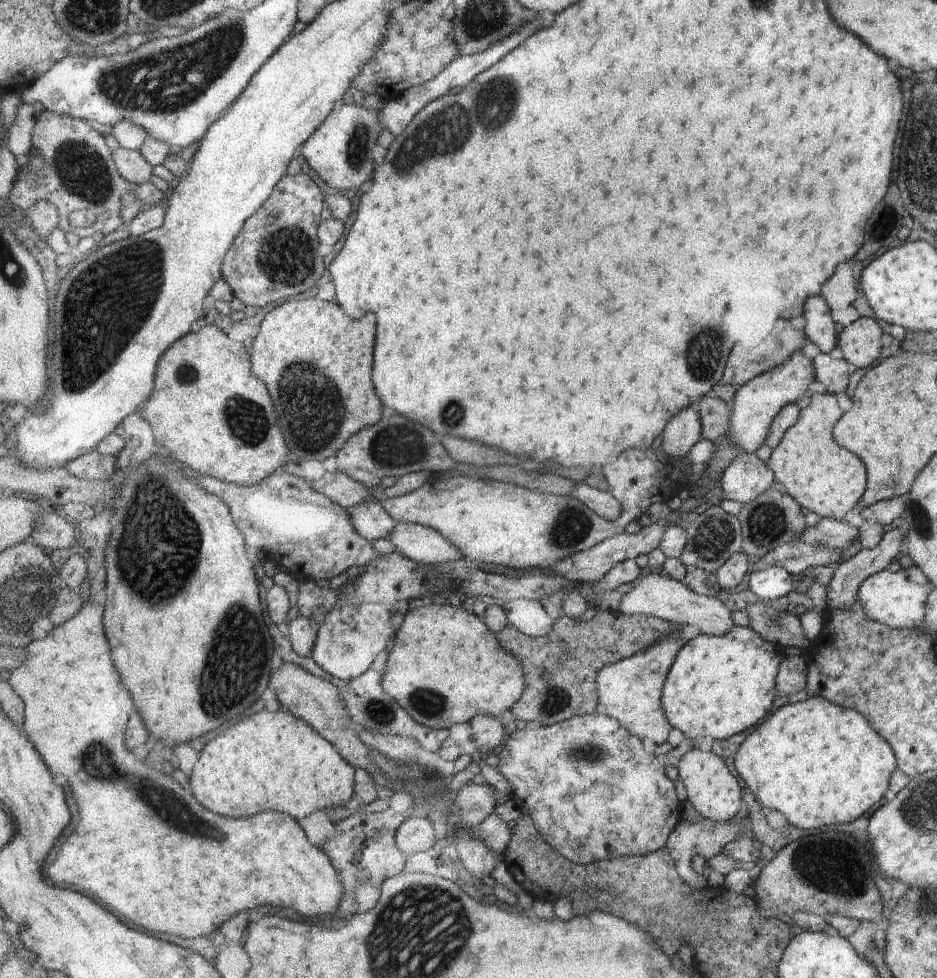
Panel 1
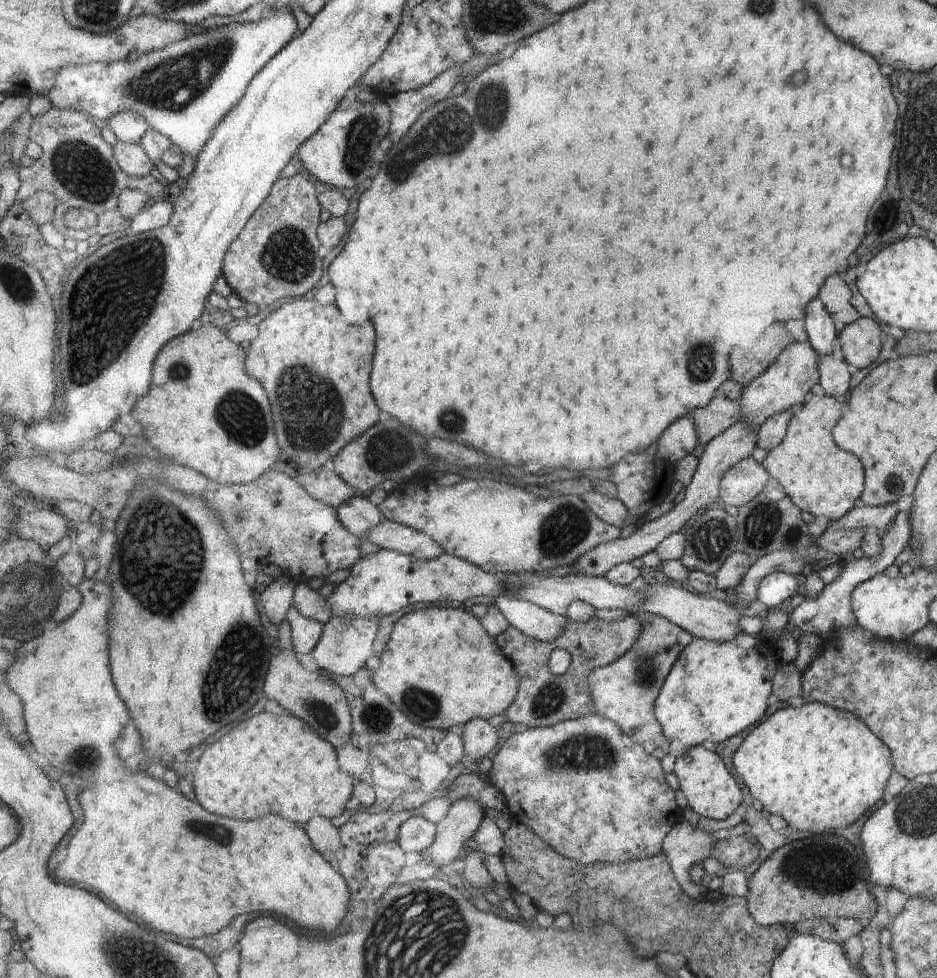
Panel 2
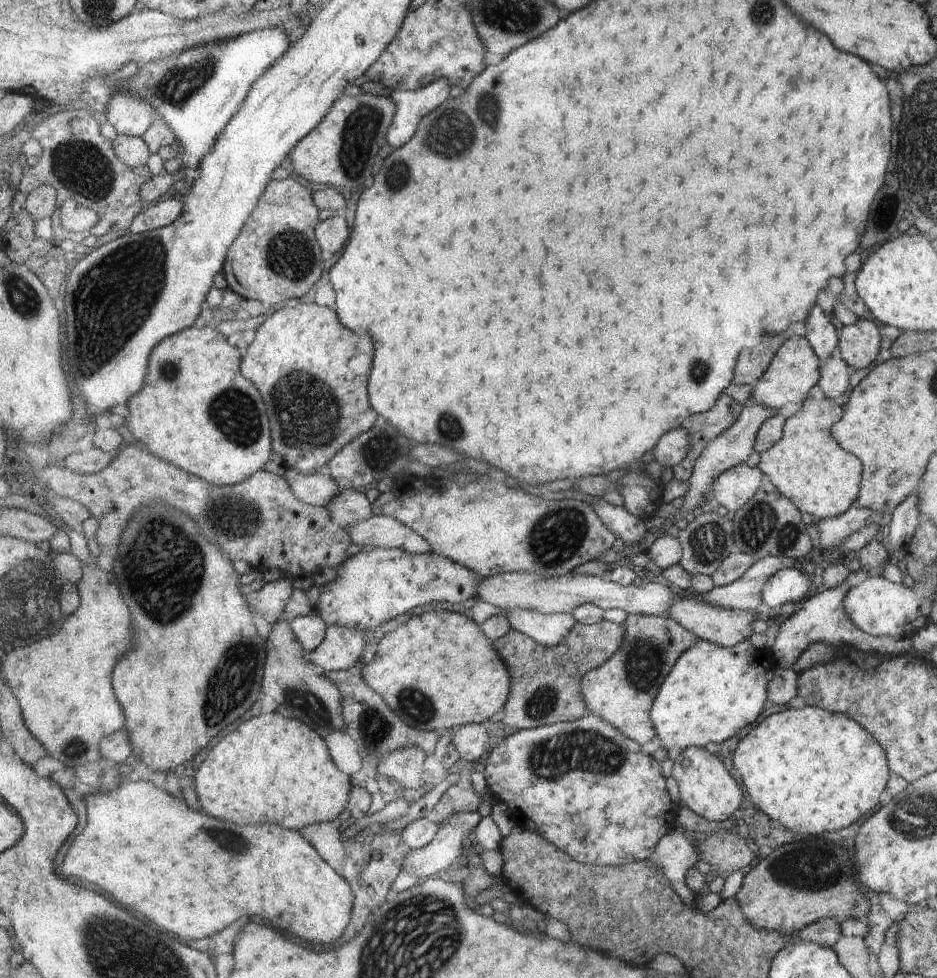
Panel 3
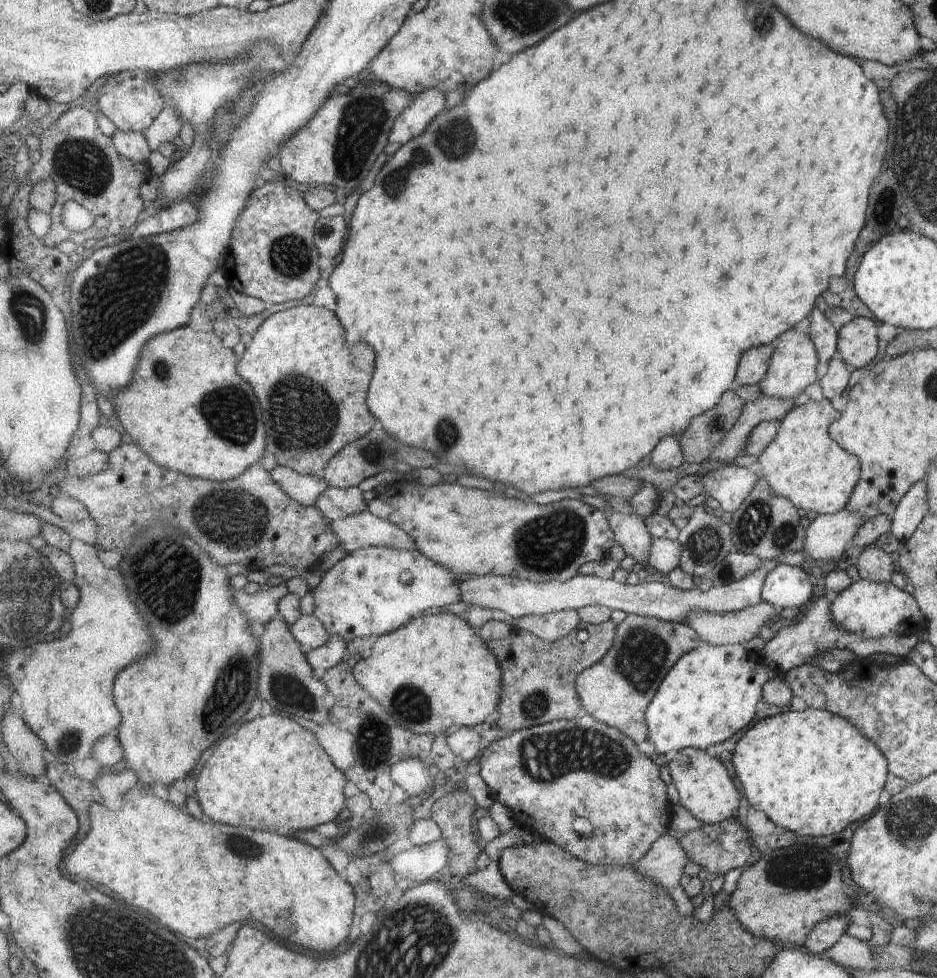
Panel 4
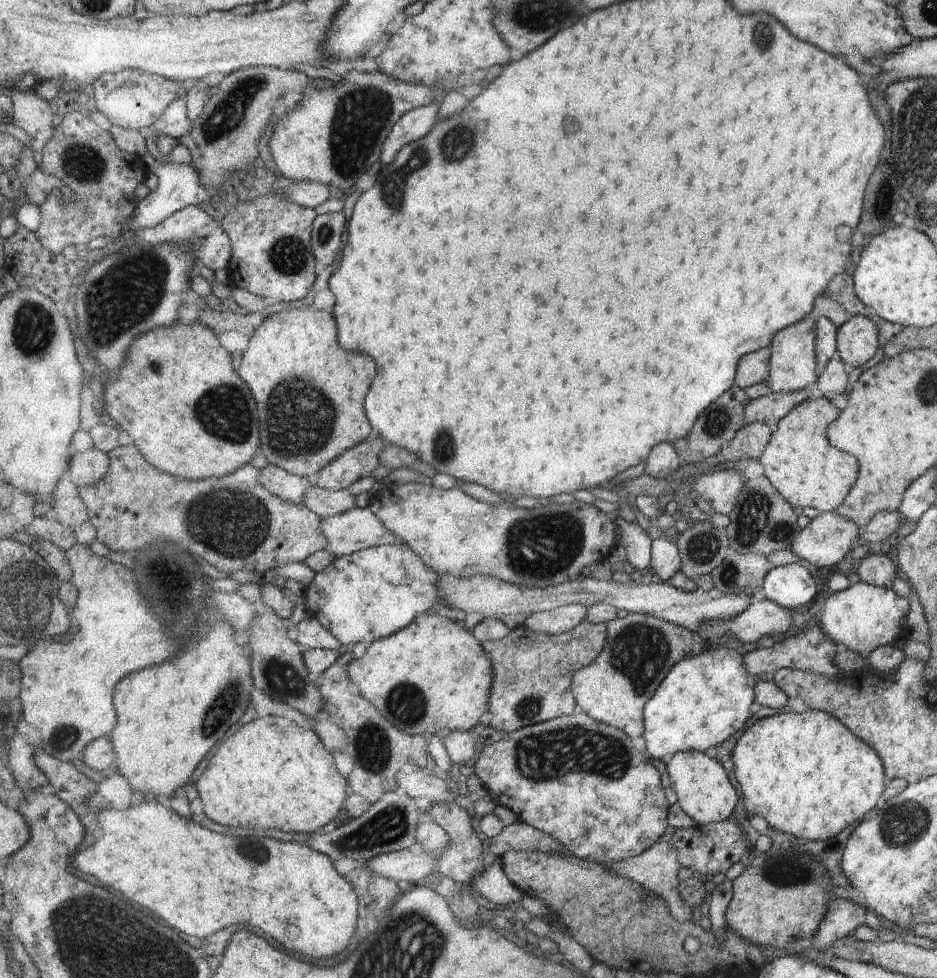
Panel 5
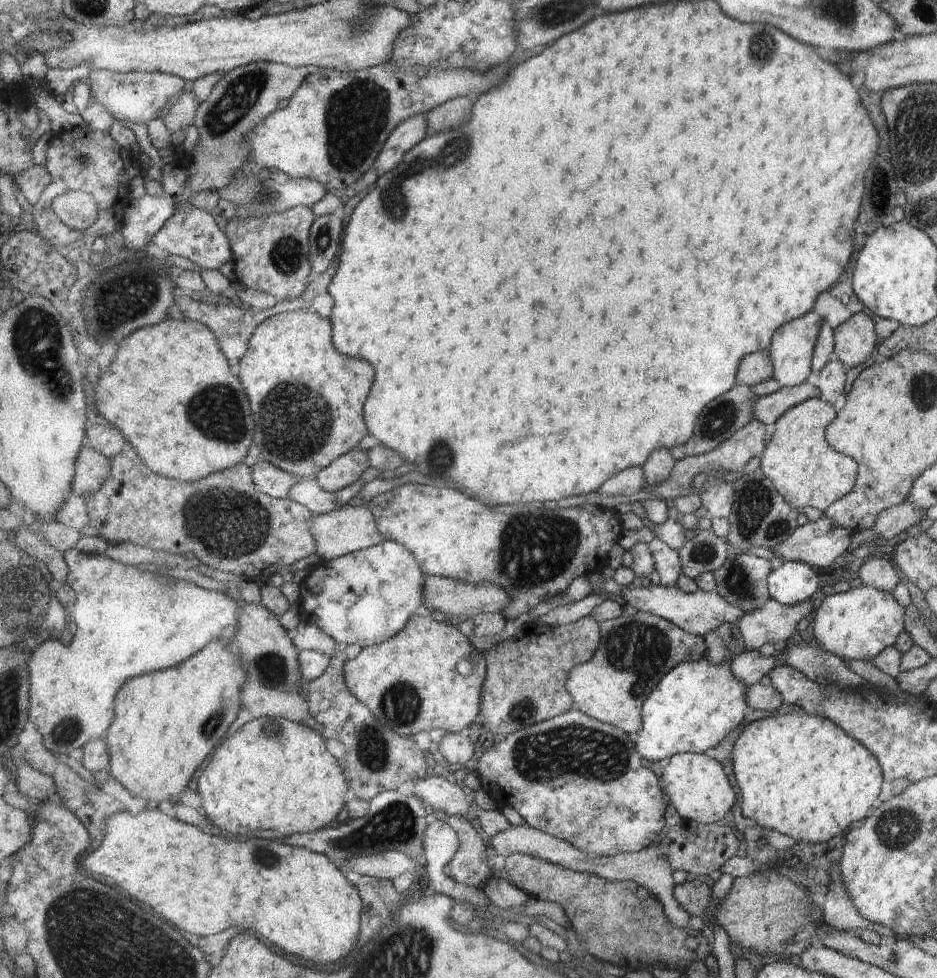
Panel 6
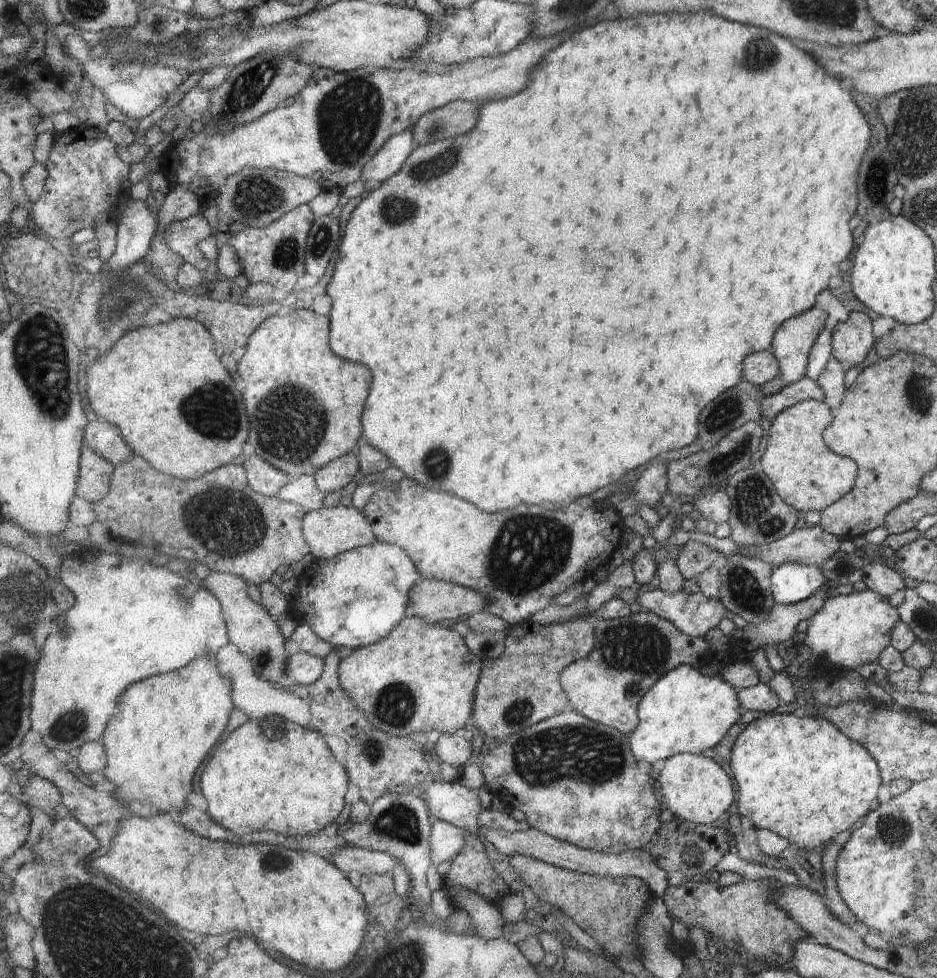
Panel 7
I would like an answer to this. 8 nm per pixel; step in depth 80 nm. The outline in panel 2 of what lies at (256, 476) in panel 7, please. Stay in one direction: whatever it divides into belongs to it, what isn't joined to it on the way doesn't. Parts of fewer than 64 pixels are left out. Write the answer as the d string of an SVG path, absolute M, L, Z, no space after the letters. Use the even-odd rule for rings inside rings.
M334 471L299 473L295 478L315 500L332 507L337 508L353 495L357 495L357 491Z

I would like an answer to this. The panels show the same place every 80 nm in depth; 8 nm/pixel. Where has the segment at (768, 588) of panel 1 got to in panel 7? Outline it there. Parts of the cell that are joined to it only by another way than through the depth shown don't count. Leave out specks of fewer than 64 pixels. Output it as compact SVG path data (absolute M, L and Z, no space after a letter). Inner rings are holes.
M784 563L773 568L769 582L773 602L781 605L805 600L825 584L820 566L800 563Z

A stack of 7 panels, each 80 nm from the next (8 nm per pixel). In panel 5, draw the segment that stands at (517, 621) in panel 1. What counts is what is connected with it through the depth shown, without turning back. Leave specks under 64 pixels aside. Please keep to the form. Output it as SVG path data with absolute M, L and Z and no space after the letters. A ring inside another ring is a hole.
M570 604L564 607L533 613L524 621L524 626L550 635L563 634L581 624L588 616L589 606L584 604Z

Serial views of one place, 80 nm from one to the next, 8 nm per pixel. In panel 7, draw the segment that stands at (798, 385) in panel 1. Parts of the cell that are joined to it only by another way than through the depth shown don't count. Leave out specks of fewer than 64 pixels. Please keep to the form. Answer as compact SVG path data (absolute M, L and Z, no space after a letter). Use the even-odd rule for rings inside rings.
M812 307L775 330L770 345L771 355L777 362L779 378L786 385L805 377L809 350L825 324L825 314Z

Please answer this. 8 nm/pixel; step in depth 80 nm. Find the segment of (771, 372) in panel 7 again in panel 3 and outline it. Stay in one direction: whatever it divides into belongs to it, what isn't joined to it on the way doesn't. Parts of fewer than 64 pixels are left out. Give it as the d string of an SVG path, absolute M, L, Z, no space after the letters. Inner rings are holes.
M782 332L779 334L765 334L759 338L755 346L745 346L737 350L735 366L731 382L736 385L752 386L768 367L770 358L775 354L778 346L783 342Z

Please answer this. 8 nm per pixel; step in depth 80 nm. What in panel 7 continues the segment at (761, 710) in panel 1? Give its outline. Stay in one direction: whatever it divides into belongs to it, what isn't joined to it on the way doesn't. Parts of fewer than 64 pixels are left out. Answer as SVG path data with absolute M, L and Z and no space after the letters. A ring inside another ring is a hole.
M688 665L671 670L651 688L639 706L639 726L630 735L635 758L652 765L677 754L701 755L714 748L740 718L737 696L735 688L721 678L720 672L707 676Z

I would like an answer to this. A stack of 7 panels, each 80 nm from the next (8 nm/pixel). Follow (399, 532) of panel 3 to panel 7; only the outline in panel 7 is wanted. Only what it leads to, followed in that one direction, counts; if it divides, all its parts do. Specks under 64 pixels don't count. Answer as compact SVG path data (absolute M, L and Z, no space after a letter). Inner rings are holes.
M337 505L307 513L303 520L303 533L311 546L311 553L315 559L329 560L344 552L372 546L377 542L377 536L375 536L367 514L363 510L349 506Z

